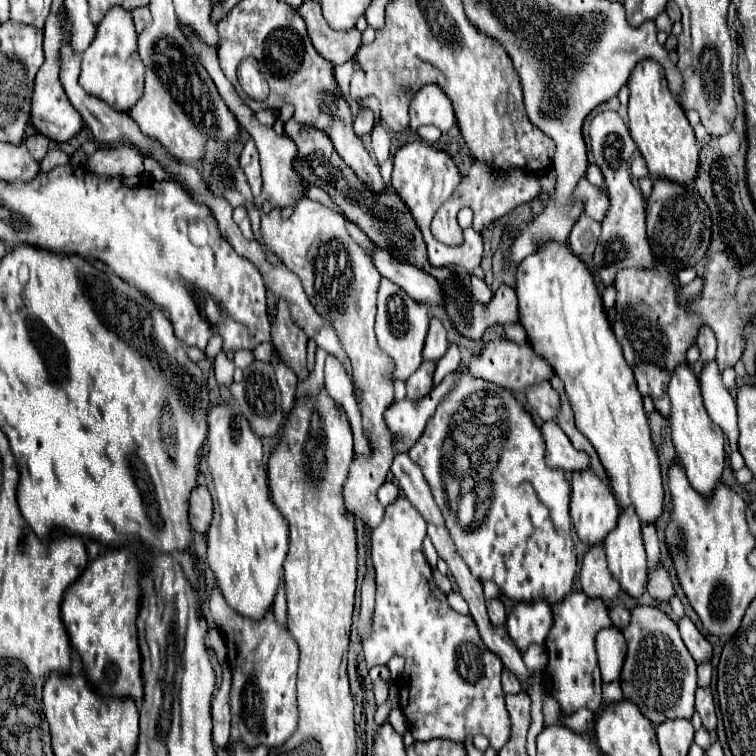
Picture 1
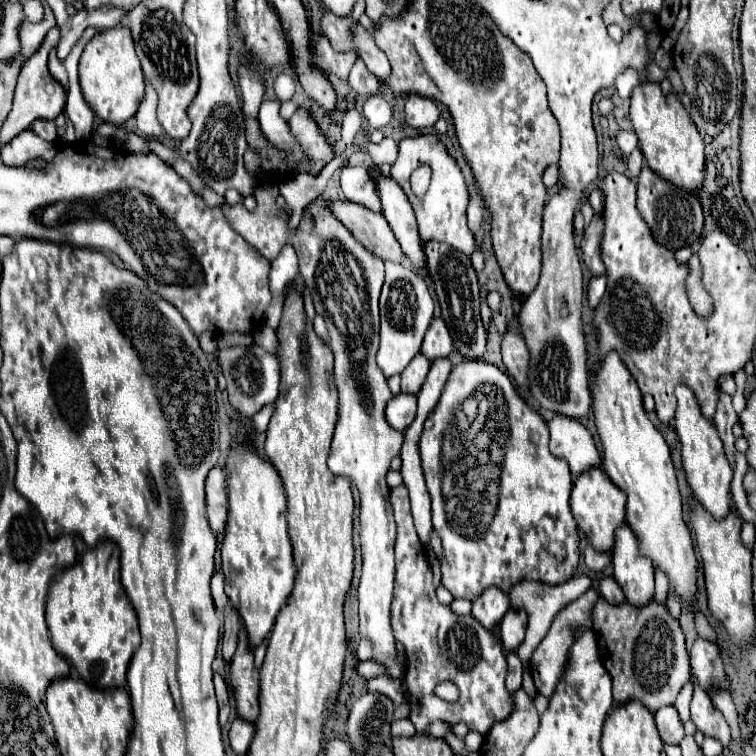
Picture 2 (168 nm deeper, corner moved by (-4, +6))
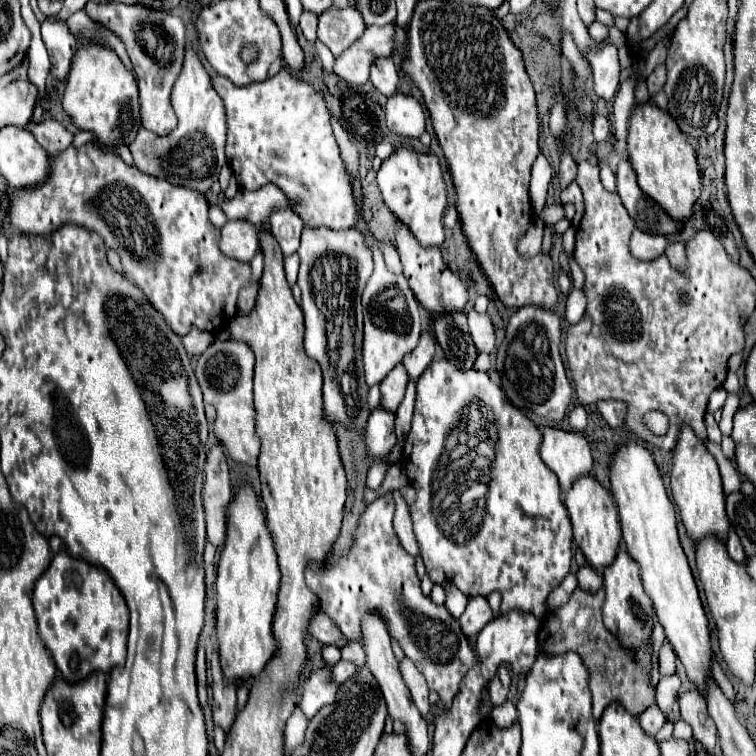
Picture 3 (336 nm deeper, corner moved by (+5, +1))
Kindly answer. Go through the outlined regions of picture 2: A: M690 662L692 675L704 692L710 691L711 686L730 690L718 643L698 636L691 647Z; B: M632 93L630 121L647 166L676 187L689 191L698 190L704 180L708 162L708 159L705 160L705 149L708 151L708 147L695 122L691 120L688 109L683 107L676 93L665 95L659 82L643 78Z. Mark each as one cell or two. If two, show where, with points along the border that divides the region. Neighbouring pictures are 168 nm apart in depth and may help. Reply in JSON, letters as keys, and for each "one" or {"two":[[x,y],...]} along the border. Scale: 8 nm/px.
{"A":"one","B":"one"}

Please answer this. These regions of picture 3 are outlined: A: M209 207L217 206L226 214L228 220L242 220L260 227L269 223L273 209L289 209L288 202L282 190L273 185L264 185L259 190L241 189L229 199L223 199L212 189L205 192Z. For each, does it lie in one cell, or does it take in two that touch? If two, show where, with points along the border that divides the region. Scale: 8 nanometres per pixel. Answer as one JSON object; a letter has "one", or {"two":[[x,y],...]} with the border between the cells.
{"A":"one"}

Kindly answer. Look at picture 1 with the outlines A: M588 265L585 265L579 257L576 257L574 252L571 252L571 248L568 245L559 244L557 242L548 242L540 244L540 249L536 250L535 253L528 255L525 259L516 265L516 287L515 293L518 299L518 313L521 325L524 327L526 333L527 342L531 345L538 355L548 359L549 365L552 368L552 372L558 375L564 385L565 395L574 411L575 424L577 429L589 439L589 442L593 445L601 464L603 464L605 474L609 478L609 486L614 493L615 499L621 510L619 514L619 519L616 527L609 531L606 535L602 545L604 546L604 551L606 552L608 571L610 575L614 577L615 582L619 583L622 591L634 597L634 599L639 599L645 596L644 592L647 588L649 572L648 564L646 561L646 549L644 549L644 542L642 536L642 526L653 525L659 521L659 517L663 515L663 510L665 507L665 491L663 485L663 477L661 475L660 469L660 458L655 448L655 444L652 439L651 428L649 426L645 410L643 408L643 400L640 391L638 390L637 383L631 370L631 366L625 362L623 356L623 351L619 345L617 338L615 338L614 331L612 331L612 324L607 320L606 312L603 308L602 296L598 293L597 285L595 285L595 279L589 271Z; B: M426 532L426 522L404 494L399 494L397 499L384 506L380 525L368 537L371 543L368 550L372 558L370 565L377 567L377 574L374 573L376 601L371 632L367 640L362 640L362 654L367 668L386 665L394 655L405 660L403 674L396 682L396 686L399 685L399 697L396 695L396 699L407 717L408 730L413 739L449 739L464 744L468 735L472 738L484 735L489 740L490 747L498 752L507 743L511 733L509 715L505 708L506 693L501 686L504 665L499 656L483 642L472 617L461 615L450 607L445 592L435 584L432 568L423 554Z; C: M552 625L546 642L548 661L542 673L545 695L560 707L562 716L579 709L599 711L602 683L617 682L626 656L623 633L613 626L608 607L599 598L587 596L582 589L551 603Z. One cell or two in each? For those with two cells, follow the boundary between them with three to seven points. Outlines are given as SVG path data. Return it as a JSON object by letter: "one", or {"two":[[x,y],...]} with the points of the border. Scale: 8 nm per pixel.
{"A":{"two":[[621,511],[631,505],[634,508],[638,521],[642,525]]},"B":"one","C":{"two":[[612,626],[603,628],[595,638],[595,652],[599,677],[602,682]]}}

